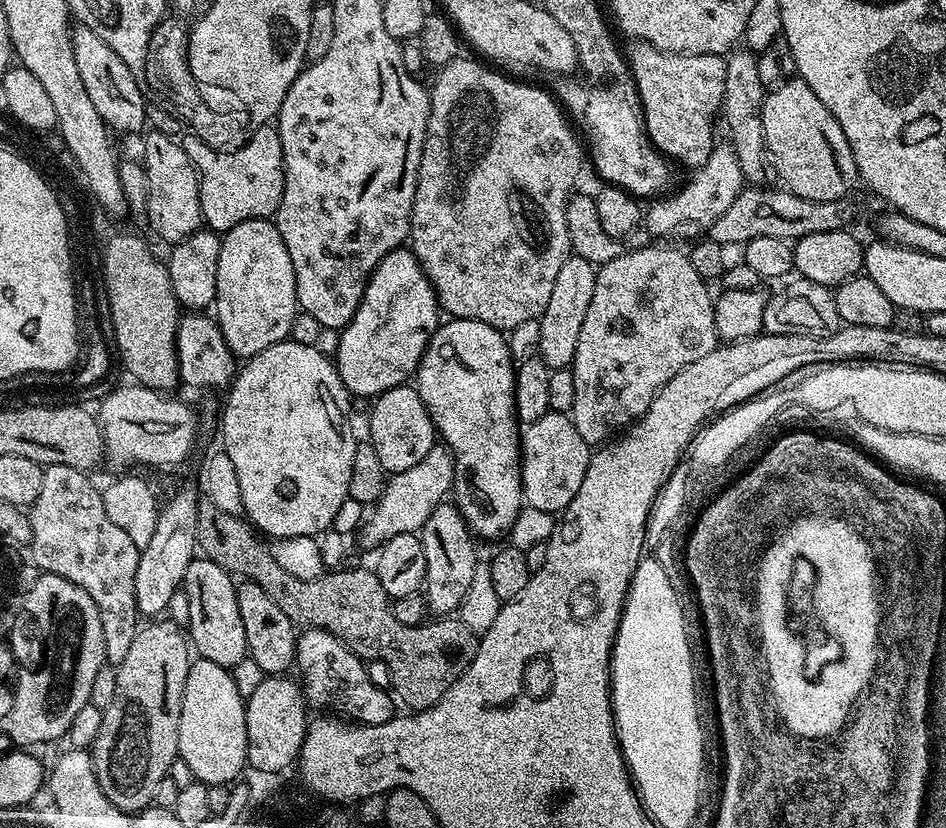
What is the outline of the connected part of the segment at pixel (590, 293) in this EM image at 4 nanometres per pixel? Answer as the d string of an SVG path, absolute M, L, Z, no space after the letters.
M575 254L569 255L566 262L562 262L562 270L558 270L558 278L554 282L554 291L550 293L550 302L546 302L546 310L540 315L538 327L540 327L540 348L538 355L548 363L549 368L567 368L574 358L574 350L578 350L578 334L582 334L582 322L586 318L586 306L590 306L590 298L594 298L594 282L596 281L597 265L586 262L586 258L578 258Z

